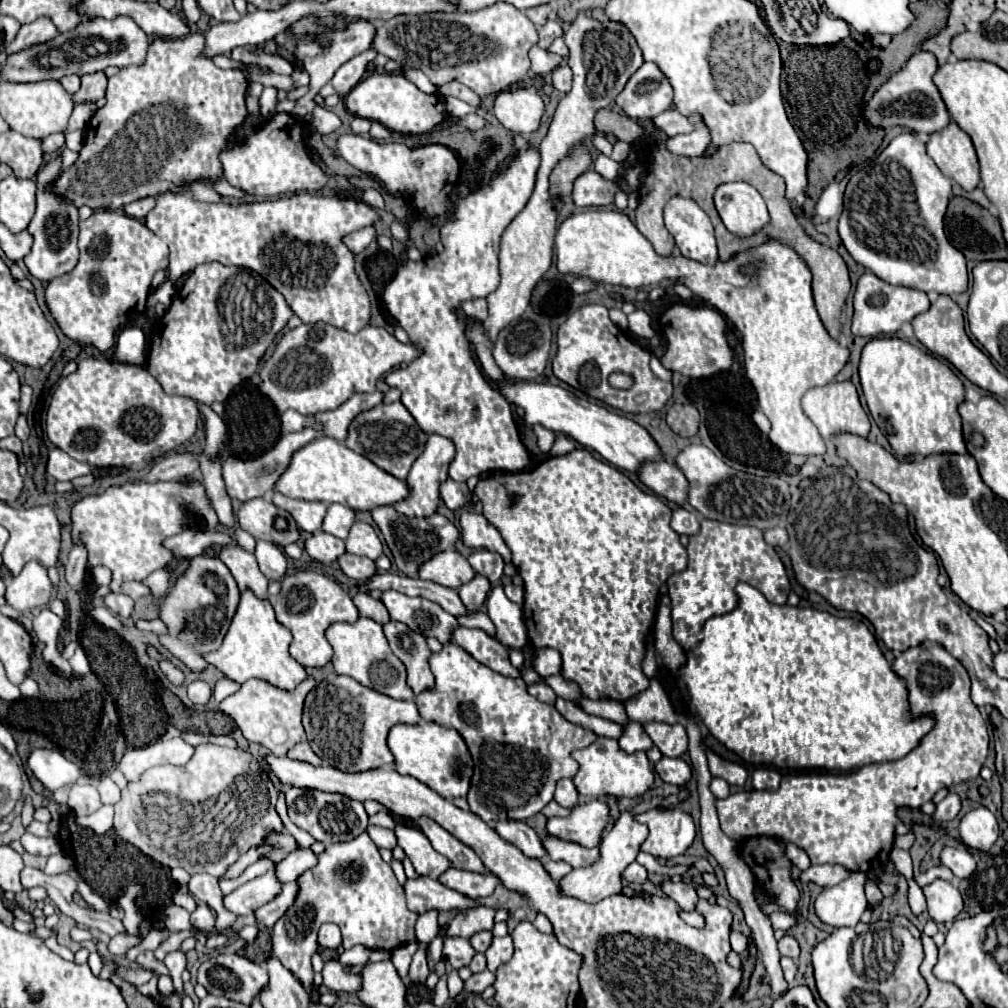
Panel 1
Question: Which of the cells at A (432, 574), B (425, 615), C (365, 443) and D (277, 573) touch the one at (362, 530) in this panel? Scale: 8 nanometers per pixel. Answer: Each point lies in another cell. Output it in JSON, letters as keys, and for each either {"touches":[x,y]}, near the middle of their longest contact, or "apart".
{"A":"apart","B":"apart","C":"apart","D":"apart"}

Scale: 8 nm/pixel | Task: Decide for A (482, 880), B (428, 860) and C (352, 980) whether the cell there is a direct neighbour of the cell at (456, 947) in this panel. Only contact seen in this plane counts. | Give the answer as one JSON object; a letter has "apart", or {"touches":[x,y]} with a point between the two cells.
{"A":"apart","B":"apart","C":"apart"}

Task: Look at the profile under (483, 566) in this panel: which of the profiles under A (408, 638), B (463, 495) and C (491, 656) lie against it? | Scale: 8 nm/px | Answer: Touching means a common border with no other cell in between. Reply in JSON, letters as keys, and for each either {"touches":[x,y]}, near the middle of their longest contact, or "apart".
{"A":"apart","B":"apart","C":"apart"}

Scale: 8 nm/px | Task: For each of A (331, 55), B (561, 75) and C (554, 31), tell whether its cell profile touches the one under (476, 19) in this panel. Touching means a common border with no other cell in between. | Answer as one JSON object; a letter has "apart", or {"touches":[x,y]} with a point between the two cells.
{"A":{"touches":[374,35]},"B":"apart","C":{"touches":[537,36]}}

